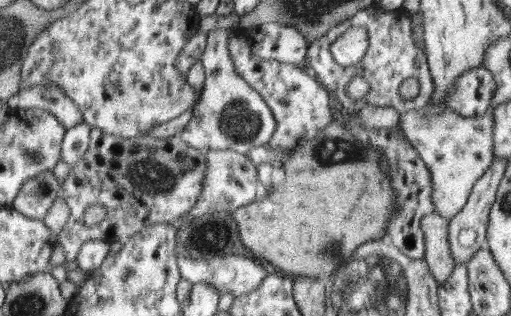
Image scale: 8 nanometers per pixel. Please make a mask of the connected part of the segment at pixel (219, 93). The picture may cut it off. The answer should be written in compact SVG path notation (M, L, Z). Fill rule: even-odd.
M215 28L207 33L207 45L200 58L206 75L204 86L194 104L191 120L179 134L179 138L187 146L205 149L212 155L222 151L235 151L247 155L254 147L269 143L278 128L278 121L262 95L235 72L235 63L231 58L229 47L232 33L227 28ZM211 42L215 48L213 50L215 86L211 86ZM223 102L229 104L229 108L227 106L223 108Z

